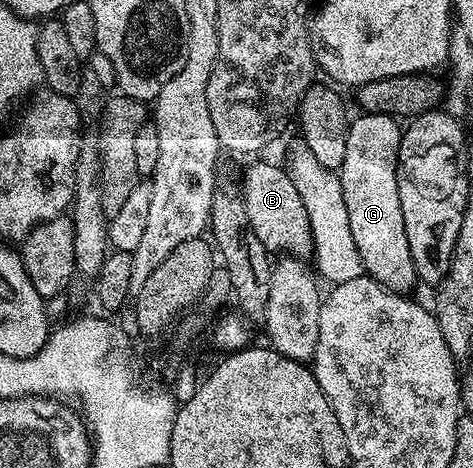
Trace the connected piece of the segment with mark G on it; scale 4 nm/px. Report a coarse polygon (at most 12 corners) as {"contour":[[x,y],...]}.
{"contour":[[357,113],[338,171],[364,274],[417,285],[398,200],[402,126]]}

